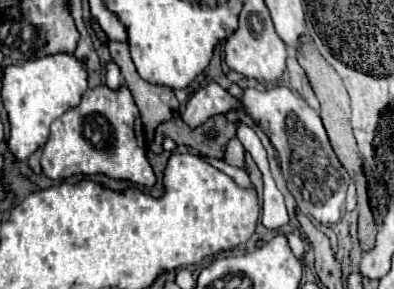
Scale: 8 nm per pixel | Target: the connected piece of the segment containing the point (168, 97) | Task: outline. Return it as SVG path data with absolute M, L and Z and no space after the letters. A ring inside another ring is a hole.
M110 43L108 49L110 49L112 59L122 69L124 83L132 91L134 101L136 101L136 105L140 109L146 139L148 139L148 143L152 143L156 127L160 123L170 121L170 119L174 119L178 115L178 99L174 97L174 91L170 87L152 85L152 83L140 79L136 67L132 63L128 43Z

